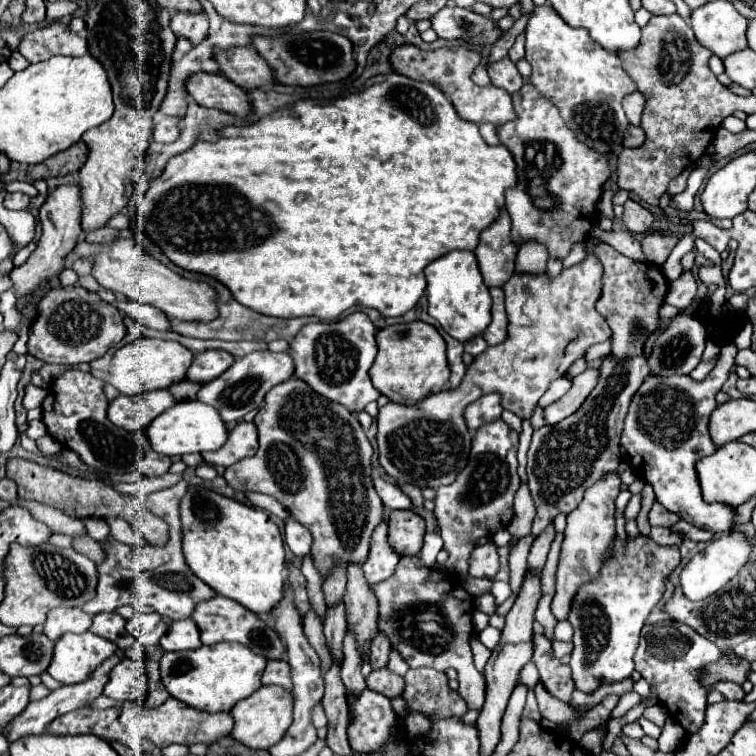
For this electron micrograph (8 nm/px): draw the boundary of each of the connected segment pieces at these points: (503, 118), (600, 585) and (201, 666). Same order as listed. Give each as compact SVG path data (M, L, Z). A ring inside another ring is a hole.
M402 46L392 54L390 62L400 74L404 74L404 76L408 76L412 80L424 80L424 82L432 82L434 86L438 86L444 94L448 94L452 98L454 108L458 110L458 114L464 120L470 120L470 122L476 122L476 124L492 122L494 126L500 126L500 124L516 118L512 98L510 98L510 94L506 90L496 88L496 86L480 88L470 80L472 72L480 64L480 54L476 54L476 52L470 52L466 48L460 48L456 52L452 52L452 50L420 52L414 46Z
M642 534L636 538L626 536L626 540L614 536L598 578L578 590L568 614L574 628L570 668L578 690L594 692L600 680L622 680L634 672L632 656L638 648L644 620L666 592L666 580L680 560L678 546L658 546Z
M226 642L214 646L200 646L196 650L184 652L164 652L164 656L160 658L162 684L170 692L170 696L208 712L228 712L234 708L236 702L256 692L262 686L260 678L264 668L266 658L254 654L242 644Z

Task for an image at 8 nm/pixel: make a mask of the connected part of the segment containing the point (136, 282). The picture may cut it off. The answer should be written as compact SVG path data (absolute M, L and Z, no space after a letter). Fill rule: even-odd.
M118 238L112 246L98 246L80 242L74 250L82 258L90 258L94 262L92 276L100 282L102 288L120 292L130 300L150 304L158 310L162 310L168 318L178 318L186 322L212 322L218 318L218 304L216 304L216 288L202 280L188 280L174 270L166 268L162 262L152 258L150 254L144 254L136 238ZM100 260L114 260L114 262L100 262Z

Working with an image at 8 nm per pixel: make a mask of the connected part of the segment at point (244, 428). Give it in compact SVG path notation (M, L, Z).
M240 420L234 430L230 430L230 438L222 450L203 452L202 458L208 464L216 466L232 466L246 456L254 456L258 450L258 428L254 422Z

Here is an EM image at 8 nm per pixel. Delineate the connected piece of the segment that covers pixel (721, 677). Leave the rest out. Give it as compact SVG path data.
M724 656L720 662L714 662L706 668L706 676L704 682L706 684L714 684L720 681L732 681L739 684L739 681L747 680L747 674L751 670L751 665L748 661L740 658L739 663L734 665L728 662L728 658Z

